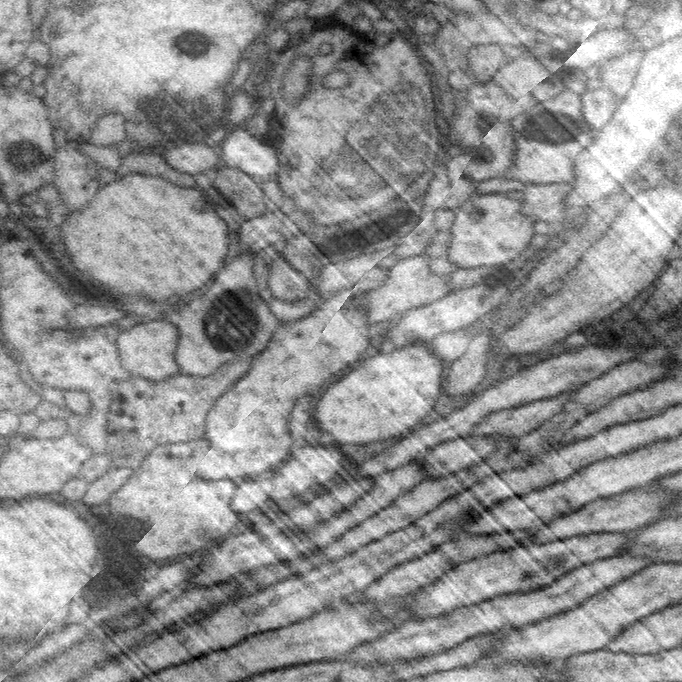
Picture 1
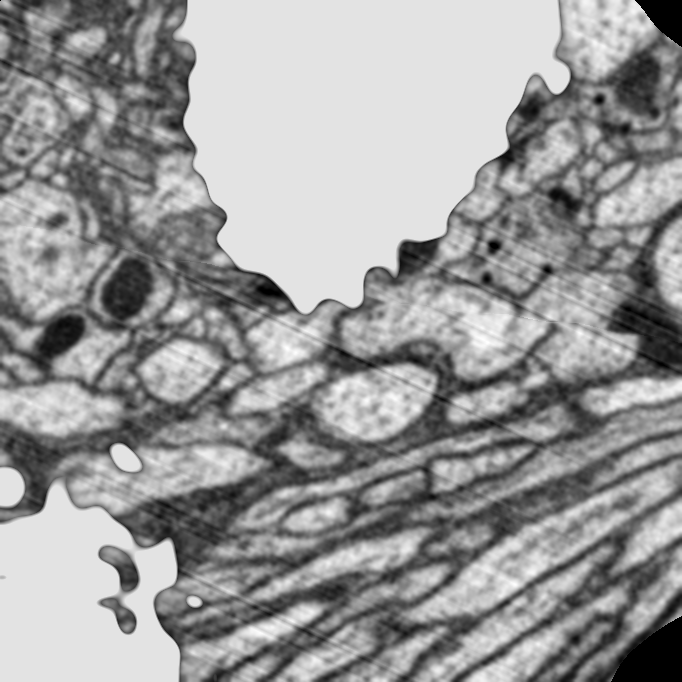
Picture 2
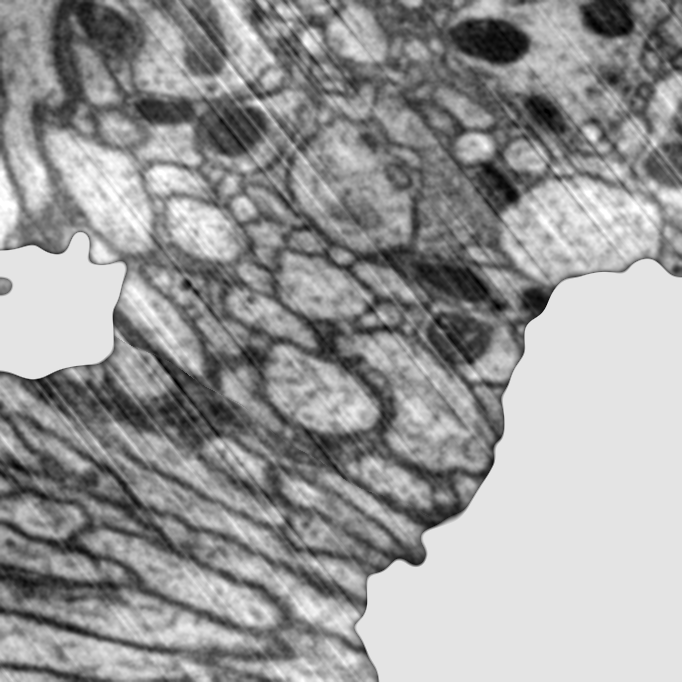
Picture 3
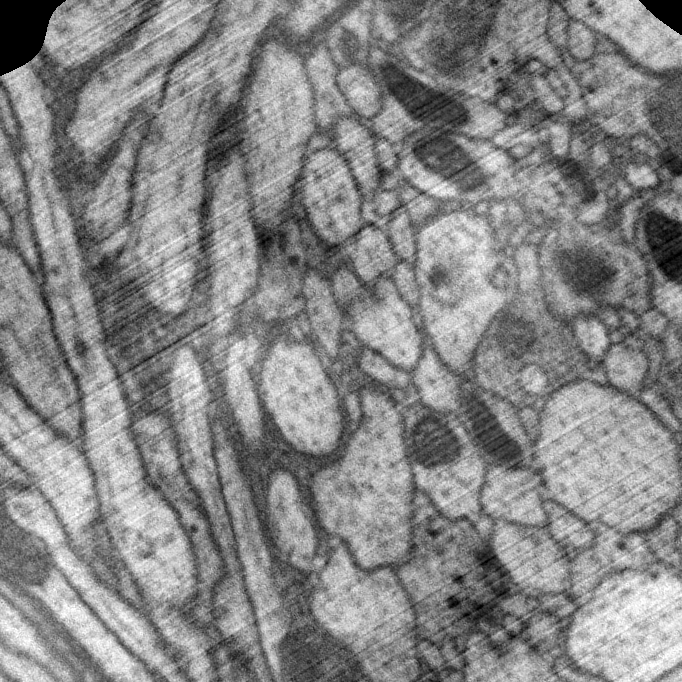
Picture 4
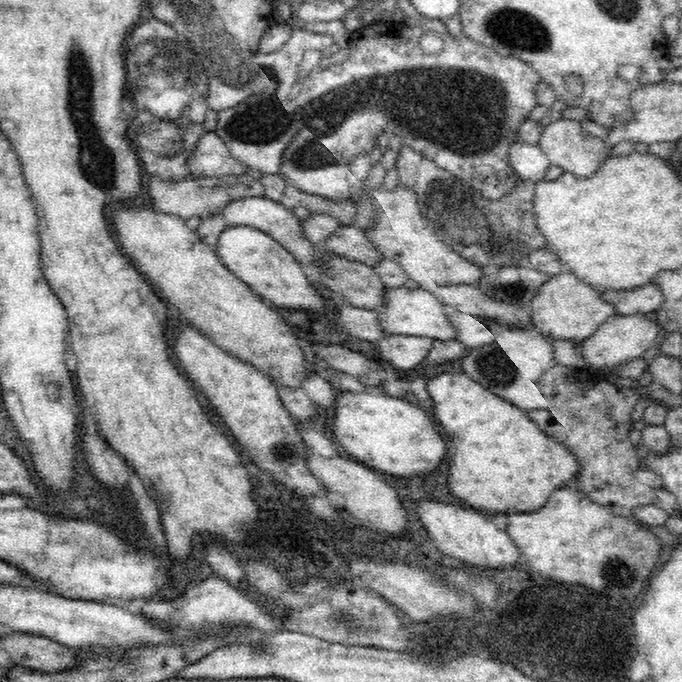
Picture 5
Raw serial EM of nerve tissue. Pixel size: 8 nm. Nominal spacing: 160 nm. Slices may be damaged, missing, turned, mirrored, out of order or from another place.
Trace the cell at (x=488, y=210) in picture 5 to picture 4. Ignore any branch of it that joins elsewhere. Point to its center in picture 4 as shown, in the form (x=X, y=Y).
(x=524, y=332)

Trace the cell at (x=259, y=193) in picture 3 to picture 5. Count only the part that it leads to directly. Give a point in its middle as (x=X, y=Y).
(x=349, y=241)

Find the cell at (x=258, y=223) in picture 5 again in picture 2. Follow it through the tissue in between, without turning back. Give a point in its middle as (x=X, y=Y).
(x=118, y=377)

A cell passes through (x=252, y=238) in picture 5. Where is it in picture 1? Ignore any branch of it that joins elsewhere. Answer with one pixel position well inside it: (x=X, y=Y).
(x=489, y=230)

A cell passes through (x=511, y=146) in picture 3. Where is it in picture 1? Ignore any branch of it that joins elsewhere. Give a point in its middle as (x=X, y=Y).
(x=197, y=159)

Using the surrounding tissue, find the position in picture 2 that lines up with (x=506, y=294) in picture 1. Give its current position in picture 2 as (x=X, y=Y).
(x=196, y=433)

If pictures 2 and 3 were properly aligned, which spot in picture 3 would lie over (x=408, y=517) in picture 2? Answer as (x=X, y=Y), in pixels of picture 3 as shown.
(x=262, y=503)

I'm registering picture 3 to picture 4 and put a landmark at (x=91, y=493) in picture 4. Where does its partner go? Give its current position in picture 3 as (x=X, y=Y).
(x=281, y=631)

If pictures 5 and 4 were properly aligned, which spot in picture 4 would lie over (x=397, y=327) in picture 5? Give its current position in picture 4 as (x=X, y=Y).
(x=391, y=353)

